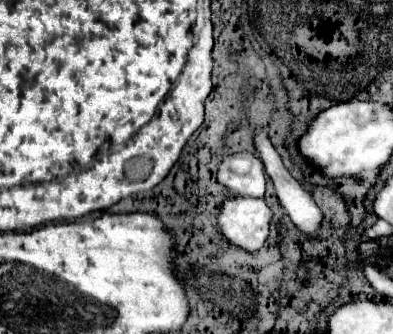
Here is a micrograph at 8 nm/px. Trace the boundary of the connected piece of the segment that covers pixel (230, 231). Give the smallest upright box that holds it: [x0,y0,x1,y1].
[218,197,272,251]

